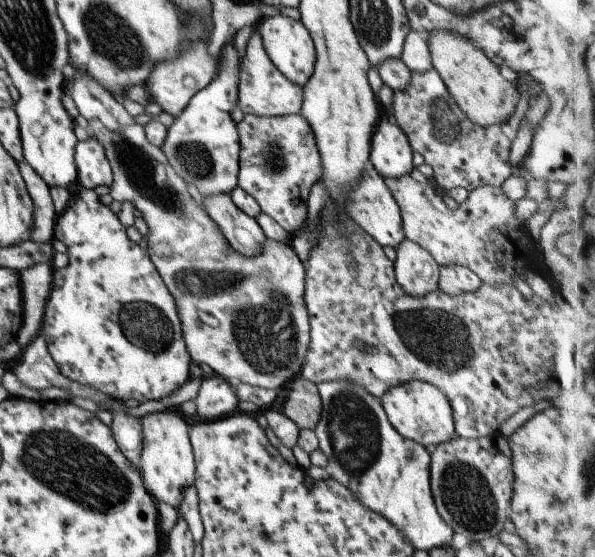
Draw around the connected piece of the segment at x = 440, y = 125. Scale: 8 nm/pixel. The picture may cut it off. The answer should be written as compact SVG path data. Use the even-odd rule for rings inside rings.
M431 68L425 73L410 73L410 82L404 90L395 90L392 97L393 117L399 127L409 138L412 150L421 153L424 163L433 168L435 183L445 189L447 193L453 188L465 188L472 192L475 188L484 185L501 187L502 183L512 175L509 163L511 140L505 135L502 125L491 124L487 127L471 121L457 105L441 76Z

